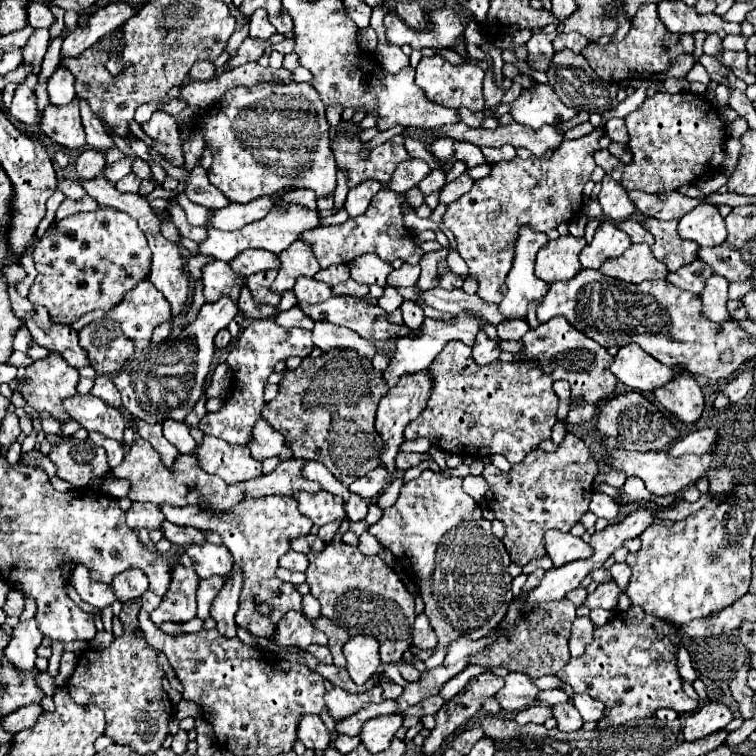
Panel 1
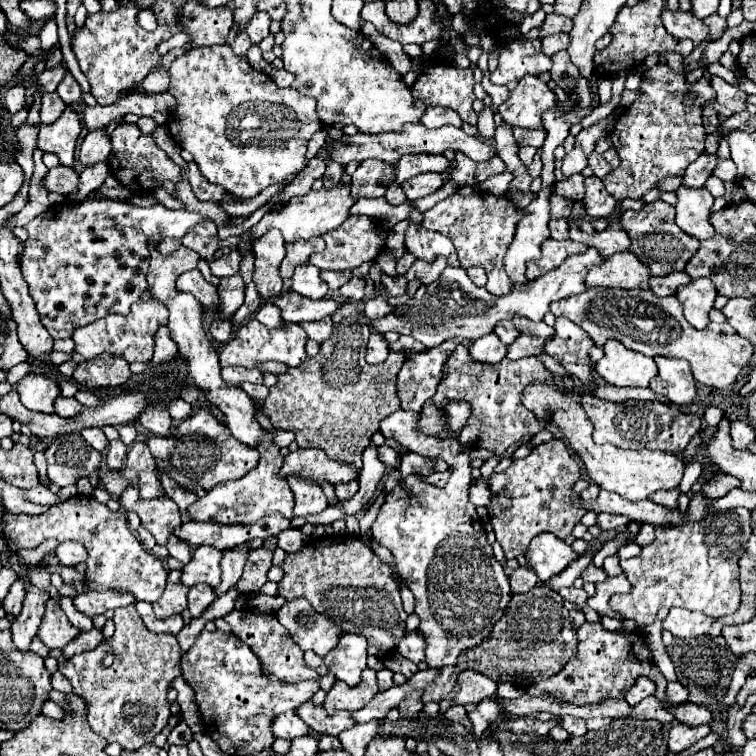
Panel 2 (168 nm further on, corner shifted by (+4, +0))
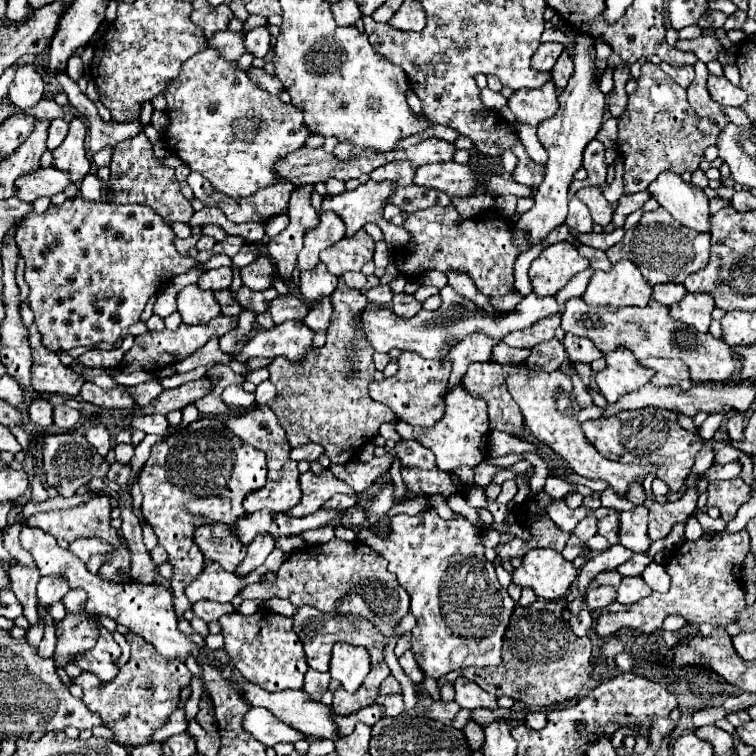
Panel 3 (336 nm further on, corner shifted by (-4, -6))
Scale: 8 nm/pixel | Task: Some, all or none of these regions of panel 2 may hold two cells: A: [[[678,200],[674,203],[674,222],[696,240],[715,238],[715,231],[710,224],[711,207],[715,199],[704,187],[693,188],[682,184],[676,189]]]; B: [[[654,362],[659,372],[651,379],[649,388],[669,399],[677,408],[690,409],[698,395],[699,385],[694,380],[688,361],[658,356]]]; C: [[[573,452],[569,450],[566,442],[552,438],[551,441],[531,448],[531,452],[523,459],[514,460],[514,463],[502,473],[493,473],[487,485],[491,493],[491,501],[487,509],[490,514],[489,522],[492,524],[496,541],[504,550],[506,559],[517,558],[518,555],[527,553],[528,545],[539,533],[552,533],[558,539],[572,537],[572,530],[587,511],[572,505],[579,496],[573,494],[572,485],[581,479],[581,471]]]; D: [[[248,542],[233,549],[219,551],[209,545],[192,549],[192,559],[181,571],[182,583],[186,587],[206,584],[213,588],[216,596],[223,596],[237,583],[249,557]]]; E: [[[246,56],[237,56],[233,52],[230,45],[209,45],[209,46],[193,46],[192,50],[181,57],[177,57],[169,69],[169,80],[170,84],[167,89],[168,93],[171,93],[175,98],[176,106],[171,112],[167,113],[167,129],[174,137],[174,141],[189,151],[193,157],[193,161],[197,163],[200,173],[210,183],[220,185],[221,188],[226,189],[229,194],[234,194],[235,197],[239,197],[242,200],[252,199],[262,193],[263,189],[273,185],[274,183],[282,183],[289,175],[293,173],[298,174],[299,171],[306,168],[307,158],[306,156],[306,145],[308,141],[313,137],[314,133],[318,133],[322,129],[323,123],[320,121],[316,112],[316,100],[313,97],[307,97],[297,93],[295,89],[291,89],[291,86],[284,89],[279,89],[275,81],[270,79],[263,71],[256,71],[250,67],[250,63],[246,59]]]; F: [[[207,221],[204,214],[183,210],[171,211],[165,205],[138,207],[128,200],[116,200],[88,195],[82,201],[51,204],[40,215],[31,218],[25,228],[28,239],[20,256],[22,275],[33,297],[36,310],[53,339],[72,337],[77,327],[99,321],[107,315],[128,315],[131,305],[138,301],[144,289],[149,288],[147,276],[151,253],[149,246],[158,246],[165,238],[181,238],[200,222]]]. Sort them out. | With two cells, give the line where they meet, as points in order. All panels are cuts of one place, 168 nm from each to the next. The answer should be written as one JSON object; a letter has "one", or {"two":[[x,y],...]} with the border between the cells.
{"A":"one","B":"one","C":"one","D":{"two":[[222,551],[219,559],[220,581],[213,588]]},"E":"one","F":"one"}

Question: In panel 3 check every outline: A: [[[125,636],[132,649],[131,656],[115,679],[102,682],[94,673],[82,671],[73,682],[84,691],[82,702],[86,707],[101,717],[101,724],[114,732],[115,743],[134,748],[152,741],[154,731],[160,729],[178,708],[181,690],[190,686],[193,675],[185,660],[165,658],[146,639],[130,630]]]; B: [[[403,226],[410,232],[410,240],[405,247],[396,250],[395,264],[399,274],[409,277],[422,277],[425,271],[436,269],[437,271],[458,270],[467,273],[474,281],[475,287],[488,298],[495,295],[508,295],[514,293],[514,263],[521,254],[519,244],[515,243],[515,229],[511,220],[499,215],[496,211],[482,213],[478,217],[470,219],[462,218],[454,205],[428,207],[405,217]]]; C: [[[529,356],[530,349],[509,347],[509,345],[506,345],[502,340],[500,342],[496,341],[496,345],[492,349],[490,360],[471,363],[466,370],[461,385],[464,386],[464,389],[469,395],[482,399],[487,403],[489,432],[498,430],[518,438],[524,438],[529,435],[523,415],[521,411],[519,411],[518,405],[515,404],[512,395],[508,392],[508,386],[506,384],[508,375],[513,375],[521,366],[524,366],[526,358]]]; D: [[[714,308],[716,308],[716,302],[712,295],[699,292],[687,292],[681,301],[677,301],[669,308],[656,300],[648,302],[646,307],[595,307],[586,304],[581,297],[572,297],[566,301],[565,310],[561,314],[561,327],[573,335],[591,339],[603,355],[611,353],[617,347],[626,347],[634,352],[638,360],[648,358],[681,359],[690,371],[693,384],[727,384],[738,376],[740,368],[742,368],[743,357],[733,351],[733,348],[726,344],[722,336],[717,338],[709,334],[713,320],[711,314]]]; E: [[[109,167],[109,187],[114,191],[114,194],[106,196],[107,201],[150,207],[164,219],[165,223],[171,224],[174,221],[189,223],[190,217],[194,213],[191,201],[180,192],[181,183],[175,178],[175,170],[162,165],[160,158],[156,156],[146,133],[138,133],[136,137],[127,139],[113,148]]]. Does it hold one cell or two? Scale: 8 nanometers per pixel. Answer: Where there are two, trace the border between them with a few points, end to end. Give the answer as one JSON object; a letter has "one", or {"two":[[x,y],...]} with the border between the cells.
{"A":"one","B":"one","C":{"two":[[490,360],[504,365],[521,365]]},"D":{"two":[[669,308],[669,314],[673,318],[683,323],[691,324],[700,332],[708,334]]},"E":"one"}

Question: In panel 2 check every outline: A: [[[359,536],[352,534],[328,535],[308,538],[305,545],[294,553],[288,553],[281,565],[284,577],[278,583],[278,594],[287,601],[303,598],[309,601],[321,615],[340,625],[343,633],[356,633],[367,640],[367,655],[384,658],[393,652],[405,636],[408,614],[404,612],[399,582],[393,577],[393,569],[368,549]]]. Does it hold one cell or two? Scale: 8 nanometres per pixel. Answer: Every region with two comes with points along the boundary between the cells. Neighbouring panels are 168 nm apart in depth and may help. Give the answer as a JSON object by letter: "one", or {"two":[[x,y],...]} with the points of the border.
{"A":"one"}

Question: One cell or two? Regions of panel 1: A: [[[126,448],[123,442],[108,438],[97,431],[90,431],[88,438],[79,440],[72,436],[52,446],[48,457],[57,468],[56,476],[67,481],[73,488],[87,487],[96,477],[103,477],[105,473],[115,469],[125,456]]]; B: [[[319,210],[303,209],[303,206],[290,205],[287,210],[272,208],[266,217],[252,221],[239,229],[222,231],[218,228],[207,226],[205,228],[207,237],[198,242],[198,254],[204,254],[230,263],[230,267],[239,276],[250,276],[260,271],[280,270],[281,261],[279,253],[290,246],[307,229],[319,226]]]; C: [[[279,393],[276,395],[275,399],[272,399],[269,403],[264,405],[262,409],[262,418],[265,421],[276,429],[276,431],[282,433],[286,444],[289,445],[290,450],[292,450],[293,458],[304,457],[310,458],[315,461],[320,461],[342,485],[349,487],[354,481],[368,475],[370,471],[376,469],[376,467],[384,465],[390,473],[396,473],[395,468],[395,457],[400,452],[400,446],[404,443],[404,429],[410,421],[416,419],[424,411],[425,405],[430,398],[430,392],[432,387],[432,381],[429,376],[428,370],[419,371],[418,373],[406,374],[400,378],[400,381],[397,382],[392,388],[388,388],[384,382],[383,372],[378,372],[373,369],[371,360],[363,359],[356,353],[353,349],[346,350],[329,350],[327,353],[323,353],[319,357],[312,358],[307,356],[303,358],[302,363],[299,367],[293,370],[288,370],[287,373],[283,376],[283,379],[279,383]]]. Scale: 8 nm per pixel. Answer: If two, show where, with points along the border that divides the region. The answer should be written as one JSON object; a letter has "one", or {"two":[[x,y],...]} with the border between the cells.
{"A":{"two":[[88,438],[104,449],[107,463],[111,468]]},"B":{"two":[[278,254],[265,248],[251,247],[243,250],[229,262]]},"C":{"two":[[389,388],[379,401],[374,418],[375,431],[382,440],[379,453],[381,464]]}}

